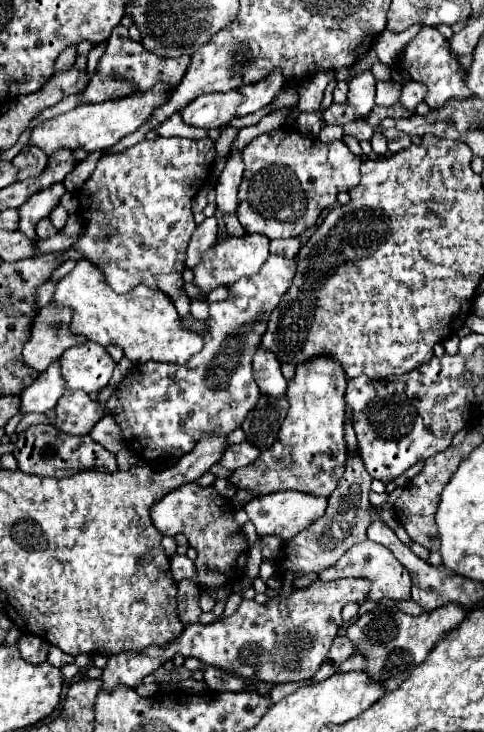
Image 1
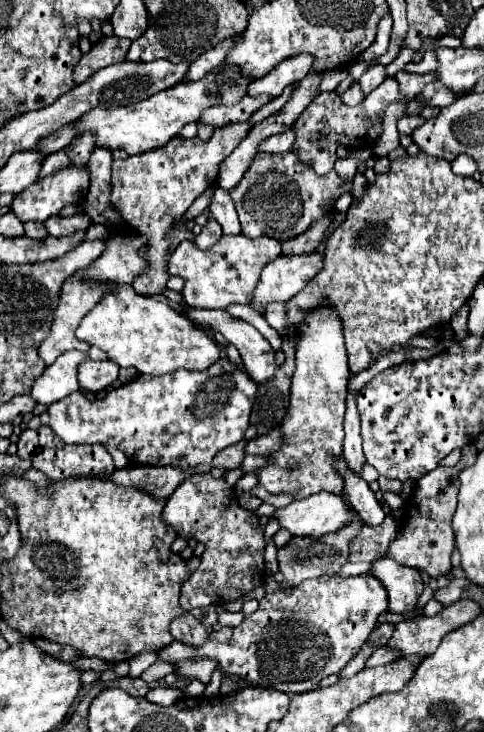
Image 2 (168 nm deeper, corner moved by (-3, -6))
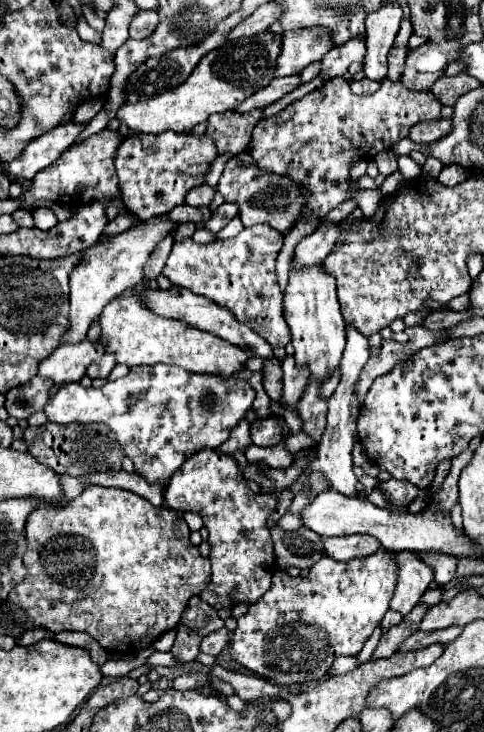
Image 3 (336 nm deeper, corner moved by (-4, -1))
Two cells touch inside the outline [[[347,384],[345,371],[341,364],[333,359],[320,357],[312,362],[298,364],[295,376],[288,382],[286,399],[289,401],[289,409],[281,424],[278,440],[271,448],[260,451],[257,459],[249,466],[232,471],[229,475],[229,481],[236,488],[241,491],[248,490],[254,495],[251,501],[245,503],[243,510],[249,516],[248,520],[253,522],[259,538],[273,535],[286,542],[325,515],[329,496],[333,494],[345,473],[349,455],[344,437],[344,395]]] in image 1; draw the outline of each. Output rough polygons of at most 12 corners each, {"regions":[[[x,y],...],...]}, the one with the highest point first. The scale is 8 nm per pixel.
{"regions":[[[298,364],[278,440],[229,481],[329,499],[345,473],[345,371]],[[276,491],[243,510],[259,538],[286,542],[324,516],[328,499]]]}

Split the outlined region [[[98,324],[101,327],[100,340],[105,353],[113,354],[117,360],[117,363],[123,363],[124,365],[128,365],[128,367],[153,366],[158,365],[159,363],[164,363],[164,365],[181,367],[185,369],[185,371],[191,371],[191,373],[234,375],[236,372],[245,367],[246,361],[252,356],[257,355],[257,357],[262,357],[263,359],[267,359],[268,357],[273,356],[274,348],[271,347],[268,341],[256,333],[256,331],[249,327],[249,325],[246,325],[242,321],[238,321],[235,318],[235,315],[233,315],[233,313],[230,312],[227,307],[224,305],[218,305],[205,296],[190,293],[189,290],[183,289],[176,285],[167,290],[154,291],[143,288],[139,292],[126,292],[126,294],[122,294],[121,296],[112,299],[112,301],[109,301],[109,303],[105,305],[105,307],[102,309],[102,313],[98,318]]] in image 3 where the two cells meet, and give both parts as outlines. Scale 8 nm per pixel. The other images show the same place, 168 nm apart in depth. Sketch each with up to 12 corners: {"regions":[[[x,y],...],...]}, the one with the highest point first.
{"regions":[[[179,286],[139,291],[155,314],[214,333],[252,356],[273,347],[224,305]],[[137,291],[102,309],[105,353],[234,375],[250,352],[155,314]]]}

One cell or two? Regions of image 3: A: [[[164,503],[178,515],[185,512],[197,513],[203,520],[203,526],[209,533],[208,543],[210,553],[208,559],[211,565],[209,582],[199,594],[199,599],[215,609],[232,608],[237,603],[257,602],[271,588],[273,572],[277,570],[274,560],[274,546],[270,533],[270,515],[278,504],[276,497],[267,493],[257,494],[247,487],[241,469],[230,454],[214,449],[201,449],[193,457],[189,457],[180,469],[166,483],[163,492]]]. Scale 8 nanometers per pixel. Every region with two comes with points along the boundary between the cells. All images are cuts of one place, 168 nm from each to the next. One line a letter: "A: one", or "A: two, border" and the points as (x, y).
A: one

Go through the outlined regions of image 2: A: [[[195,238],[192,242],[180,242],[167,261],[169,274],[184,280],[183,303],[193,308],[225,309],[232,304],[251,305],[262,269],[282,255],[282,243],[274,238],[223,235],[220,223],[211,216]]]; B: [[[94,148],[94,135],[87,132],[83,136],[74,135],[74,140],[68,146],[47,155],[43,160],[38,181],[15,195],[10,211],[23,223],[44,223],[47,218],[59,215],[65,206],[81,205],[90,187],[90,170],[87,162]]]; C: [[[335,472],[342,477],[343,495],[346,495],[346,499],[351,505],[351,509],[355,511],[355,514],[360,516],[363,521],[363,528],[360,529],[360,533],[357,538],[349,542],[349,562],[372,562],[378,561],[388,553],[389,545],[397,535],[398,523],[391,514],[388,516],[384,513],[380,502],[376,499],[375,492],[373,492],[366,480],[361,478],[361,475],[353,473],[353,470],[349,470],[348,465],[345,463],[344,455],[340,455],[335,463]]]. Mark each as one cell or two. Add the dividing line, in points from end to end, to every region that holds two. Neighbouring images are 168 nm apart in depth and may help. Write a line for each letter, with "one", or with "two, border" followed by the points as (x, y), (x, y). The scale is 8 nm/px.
A: two, border (222, 234), (212, 245), (205, 249), (201, 249), (193, 241)
B: two, border (86, 165), (64, 167), (39, 179)
C: two, border (386, 515), (378, 525), (363, 525)

